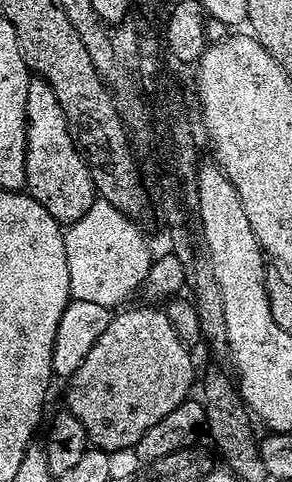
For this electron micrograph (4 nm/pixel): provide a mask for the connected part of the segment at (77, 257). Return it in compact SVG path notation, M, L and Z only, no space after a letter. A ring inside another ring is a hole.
M97 198L90 209L78 217L78 221L67 224L64 231L64 267L70 269L72 299L116 309L139 283L141 286L147 280L154 255L148 252L148 243L135 223L131 216Z

